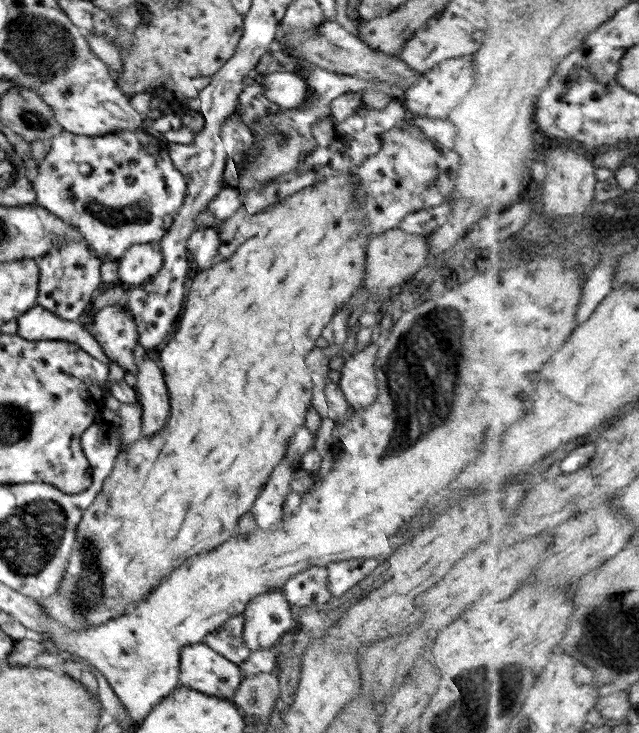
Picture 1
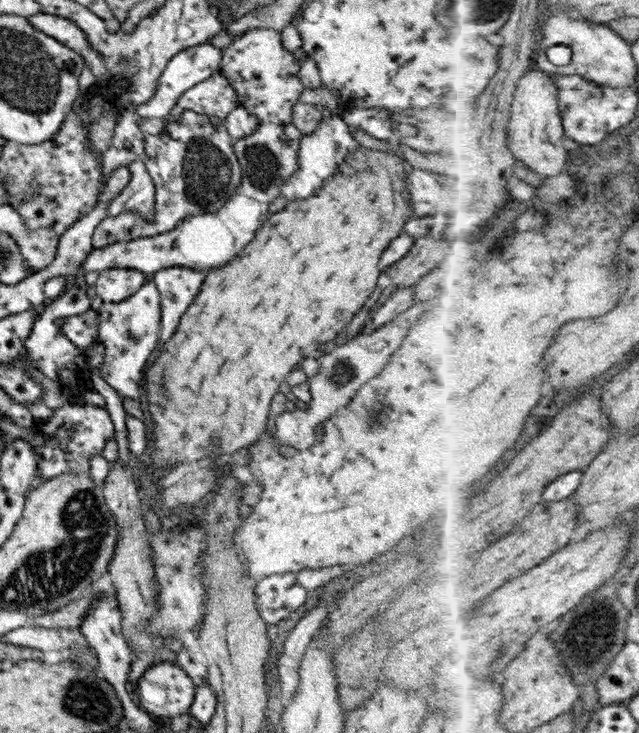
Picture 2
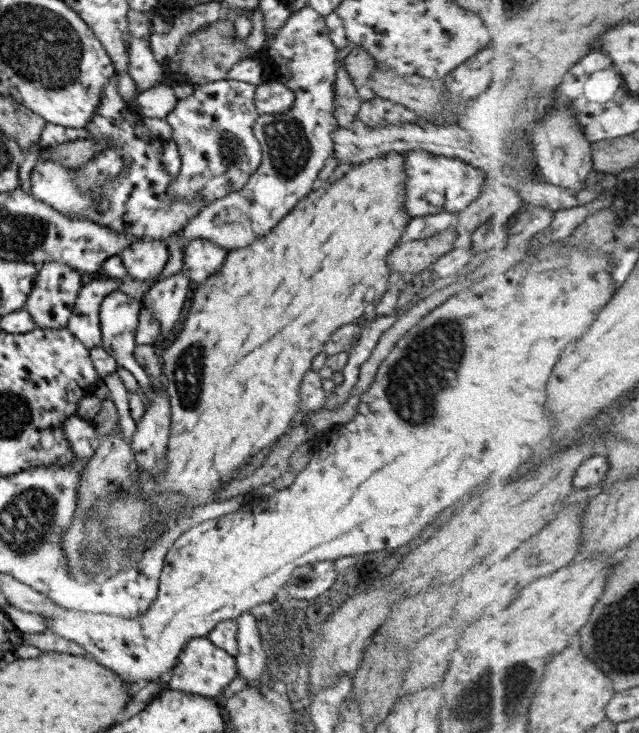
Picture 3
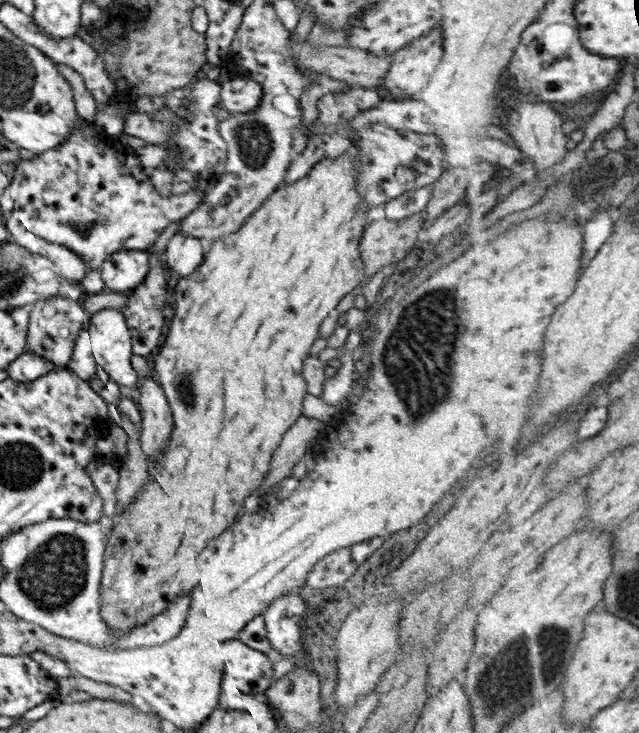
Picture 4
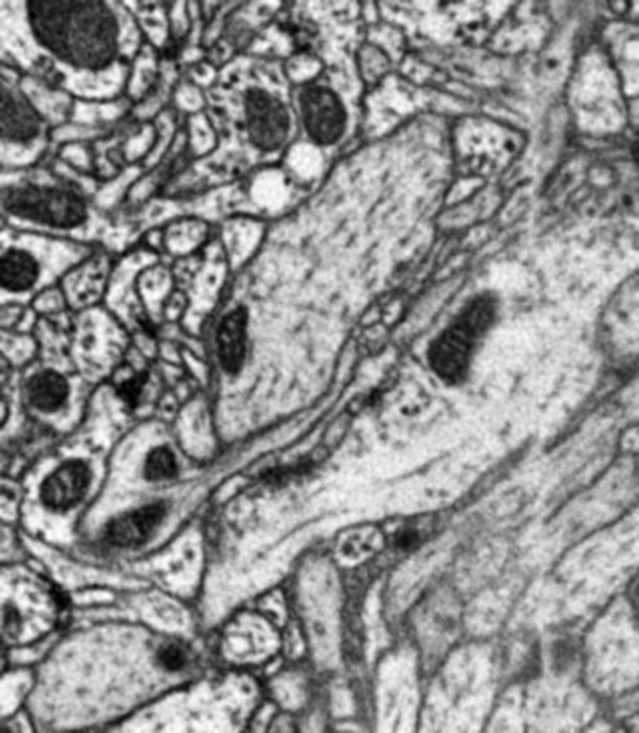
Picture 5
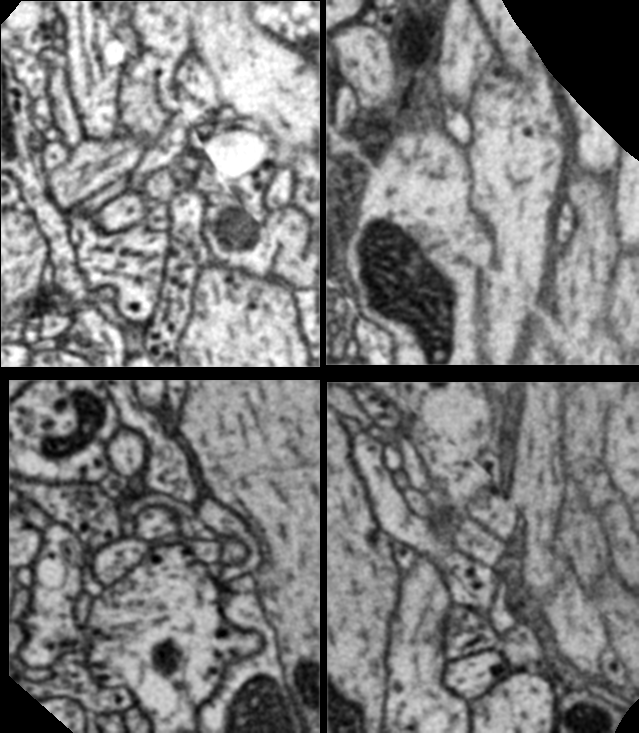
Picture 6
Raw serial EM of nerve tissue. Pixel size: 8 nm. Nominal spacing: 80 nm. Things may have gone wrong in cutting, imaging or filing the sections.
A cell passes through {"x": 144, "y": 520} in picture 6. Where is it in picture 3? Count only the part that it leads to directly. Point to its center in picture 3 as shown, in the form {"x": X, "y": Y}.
{"x": 118, "y": 315}

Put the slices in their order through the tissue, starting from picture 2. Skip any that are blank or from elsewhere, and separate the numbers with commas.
2, 5, 3, 4, 1, 6

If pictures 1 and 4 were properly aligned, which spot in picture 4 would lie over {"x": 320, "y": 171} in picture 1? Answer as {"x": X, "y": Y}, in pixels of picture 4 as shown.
{"x": 296, "y": 171}

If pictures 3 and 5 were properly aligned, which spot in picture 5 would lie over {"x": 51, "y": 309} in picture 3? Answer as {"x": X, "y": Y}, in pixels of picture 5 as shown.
{"x": 89, "y": 282}

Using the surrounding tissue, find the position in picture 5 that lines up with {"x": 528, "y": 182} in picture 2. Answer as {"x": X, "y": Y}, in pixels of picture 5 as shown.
{"x": 591, "y": 135}

